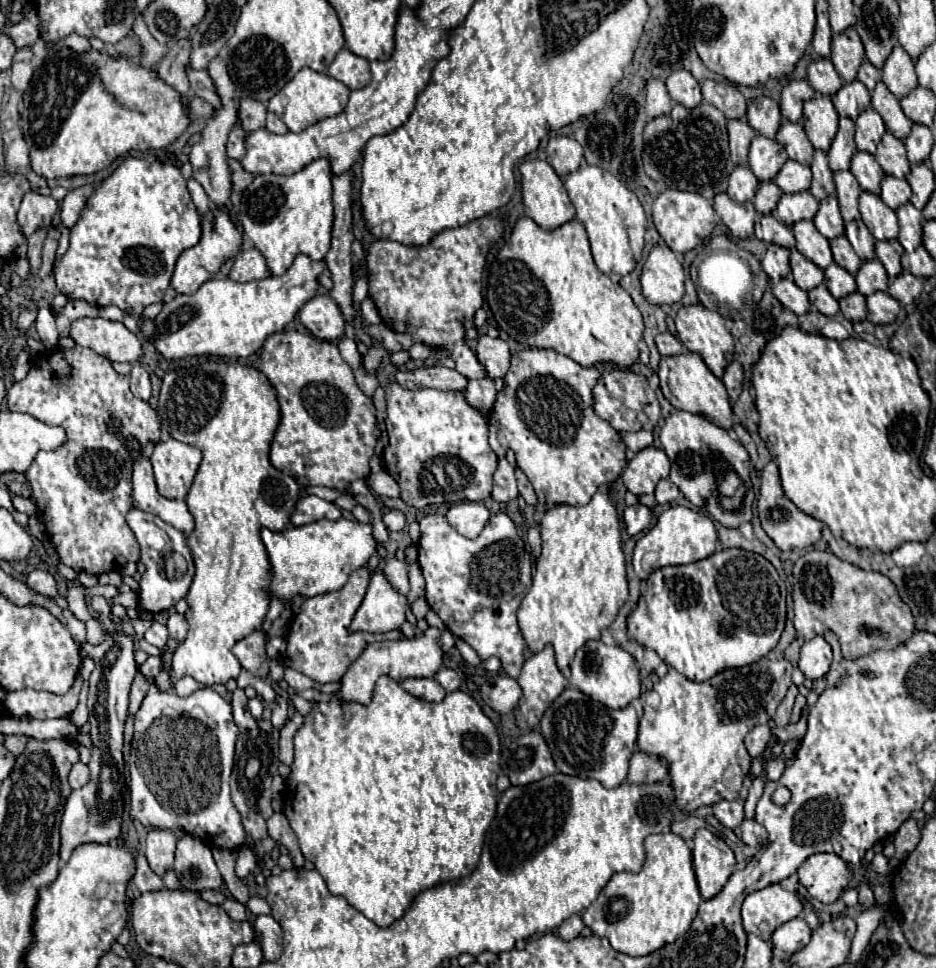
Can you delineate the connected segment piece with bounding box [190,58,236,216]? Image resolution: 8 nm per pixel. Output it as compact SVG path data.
M214 58L208 66L208 72L216 84L216 90L222 98L222 108L214 112L212 120L206 124L204 132L202 132L202 140L198 144L192 146L192 152L190 152L190 164L192 164L192 176L194 180L198 180L202 184L202 188L206 190L206 194L210 196L210 200L214 200L218 206L226 206L230 208L232 216L234 216L234 210L232 210L232 204L230 204L230 170L228 170L228 162L226 162L226 138L228 138L228 132L232 130L234 122L236 122L236 108L234 108L234 84L226 72L226 66L222 62L222 58Z

